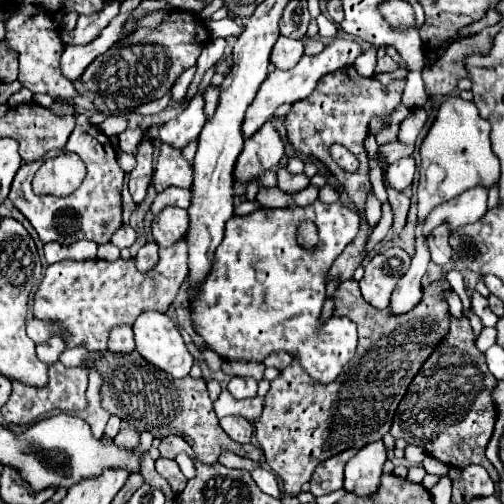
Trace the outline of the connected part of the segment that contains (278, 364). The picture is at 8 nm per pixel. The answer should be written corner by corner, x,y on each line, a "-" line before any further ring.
274,352
274,354
270,354
266,360
264,360
264,364
266,366
272,366
272,368
276,368
276,370
284,370
284,368
288,368
290,364
292,364
292,356
290,354
286,354
286,352

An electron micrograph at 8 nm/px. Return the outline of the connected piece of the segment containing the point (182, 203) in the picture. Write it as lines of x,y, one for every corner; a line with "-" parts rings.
170,186
168,190
162,190
156,200
152,202
152,212
158,214
158,210
166,208
166,206
180,206
180,208
188,208
190,206
190,198
192,192
186,188
178,188
178,186

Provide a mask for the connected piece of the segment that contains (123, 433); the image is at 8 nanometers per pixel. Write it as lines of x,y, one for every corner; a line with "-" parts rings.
122,428
116,438
114,438
114,444
118,448
126,448
126,450
134,450
134,446
140,444
140,434
136,430
130,430
130,428

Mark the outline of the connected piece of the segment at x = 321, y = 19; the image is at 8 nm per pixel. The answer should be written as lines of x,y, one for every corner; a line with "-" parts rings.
319,15
316,18
316,22
319,27
319,34
320,35
336,35
338,28
337,25
329,20
326,16
324,15

